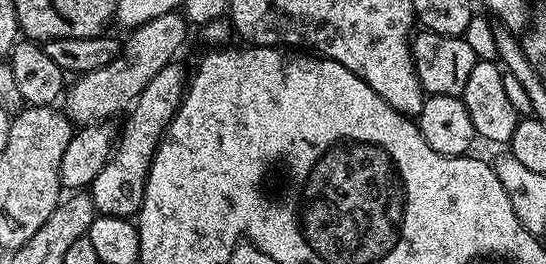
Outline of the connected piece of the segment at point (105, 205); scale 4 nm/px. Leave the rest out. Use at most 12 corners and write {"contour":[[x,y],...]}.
{"contour":[[161,67],[126,114],[89,192],[105,217],[138,214],[149,167],[189,77]]}

